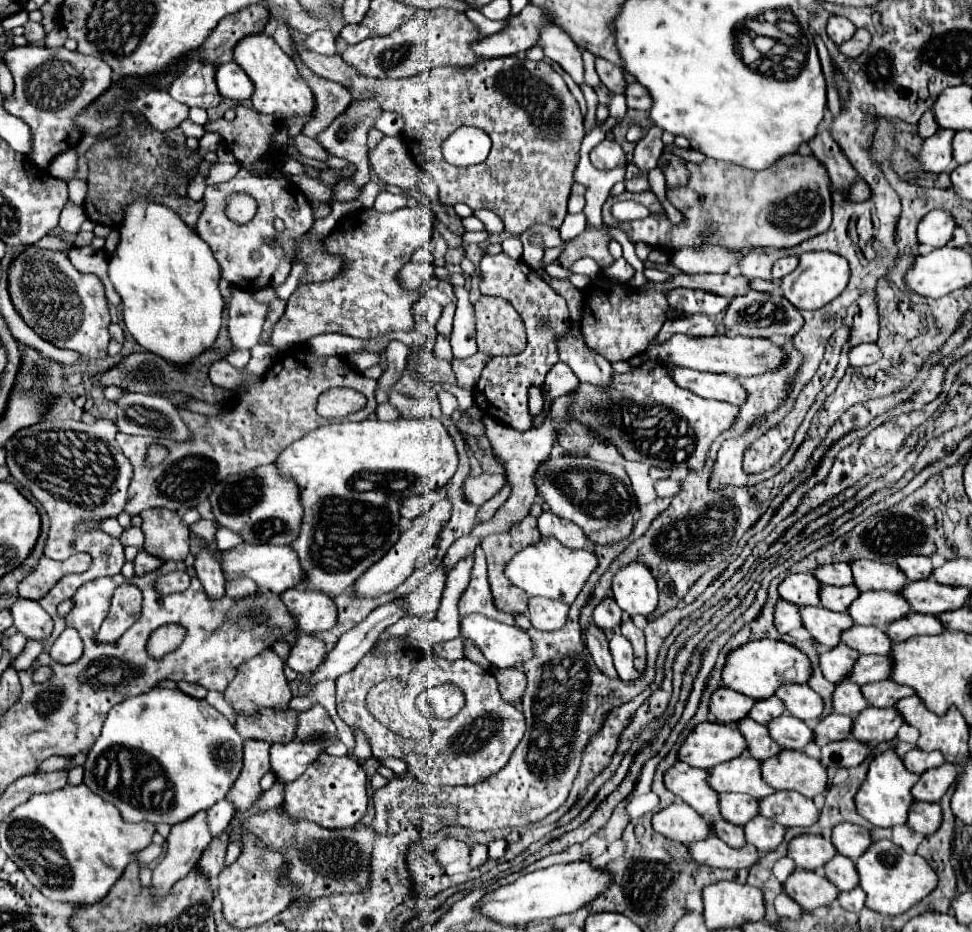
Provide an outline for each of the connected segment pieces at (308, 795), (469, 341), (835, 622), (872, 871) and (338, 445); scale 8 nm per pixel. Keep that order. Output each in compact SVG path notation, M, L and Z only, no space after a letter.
M320 753L318 759L308 765L304 775L286 787L286 797L282 805L284 813L294 821L308 819L326 829L354 827L366 815L366 807L368 797L364 769L348 755L332 757L326 753Z
M464 285L454 287L456 293L456 315L454 315L454 331L452 331L452 353L458 359L474 355L476 349L476 339L474 339L474 311L472 303L468 301L468 291Z
M820 605L816 607L800 607L800 619L802 625L808 629L808 633L824 647L832 649L840 643L840 633L848 627L852 627L852 619L844 613L828 611Z
M888 839L874 841L872 847L854 861L854 865L860 877L860 889L866 893L866 907L882 915L904 913L936 887L936 873L928 861L916 853L910 855L902 851Z
M364 419L360 423L330 423L310 431L280 451L274 465L280 477L290 475L294 479L304 507L300 535L290 545L298 553L304 571L302 587L322 591L334 599L392 549L400 537L398 509L402 499L444 487L458 467L458 455L448 431L436 419L396 419L388 423Z

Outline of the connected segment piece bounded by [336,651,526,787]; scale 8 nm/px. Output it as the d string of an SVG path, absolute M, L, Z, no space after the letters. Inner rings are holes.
M410 651L386 655L368 653L352 671L348 671L348 675L340 675L336 679L336 689L338 715L348 727L360 729L366 735L372 755L376 759L402 759L408 765L408 773L424 781L428 787L472 786L496 775L496 771L508 765L508 759L520 743L526 727L522 711L512 707L512 703L504 703L500 697L498 683L492 673L470 659L444 661L440 657L410 657ZM386 679L400 679L412 691L452 681L466 693L466 707L446 723L426 723L430 737L418 741L404 739L388 731L388 727L384 727L366 707L368 691Z

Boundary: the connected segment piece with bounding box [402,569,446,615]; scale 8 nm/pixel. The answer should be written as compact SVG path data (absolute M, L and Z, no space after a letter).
M444 569L432 571L426 577L426 581L422 585L418 585L416 591L412 591L410 595L406 595L402 599L402 605L406 607L404 613L406 615L424 615L428 611L436 611L442 591L444 591L444 583L446 583Z

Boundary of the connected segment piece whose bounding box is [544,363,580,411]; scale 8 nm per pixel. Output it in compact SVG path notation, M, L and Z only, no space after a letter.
M556 363L552 369L550 369L550 373L546 375L546 383L544 383L544 393L546 393L546 411L550 411L550 407L552 407L552 403L558 399L558 397L562 397L562 395L566 395L566 393L570 393L576 385L578 385L580 381L576 379L576 375L574 375L574 371L566 365L566 363Z

